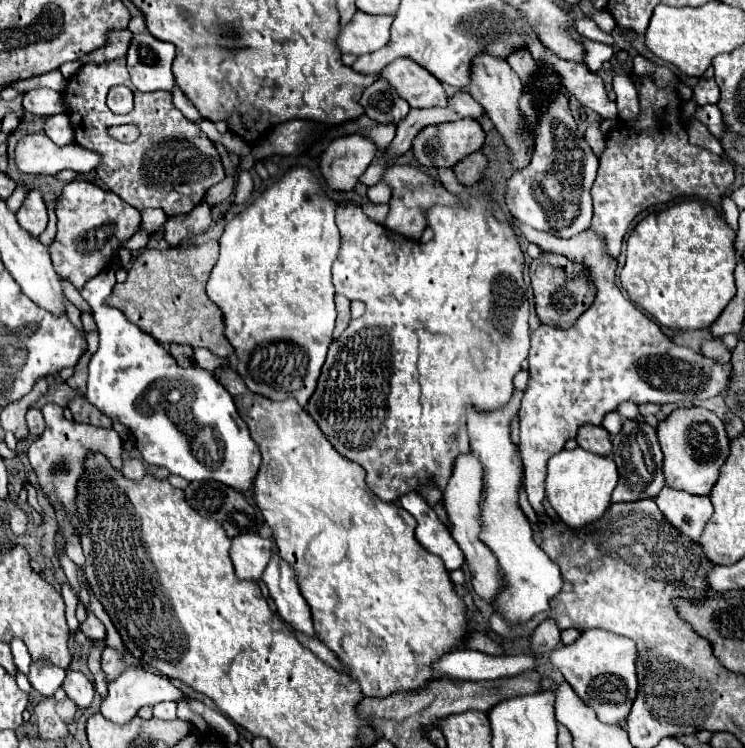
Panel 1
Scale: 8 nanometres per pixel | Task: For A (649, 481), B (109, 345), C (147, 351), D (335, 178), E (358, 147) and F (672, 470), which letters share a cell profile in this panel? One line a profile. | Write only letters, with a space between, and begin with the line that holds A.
A
B C
D E
F

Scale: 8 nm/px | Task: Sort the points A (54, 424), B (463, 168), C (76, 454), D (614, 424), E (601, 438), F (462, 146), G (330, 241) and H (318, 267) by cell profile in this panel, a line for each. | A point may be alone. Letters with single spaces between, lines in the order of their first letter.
A C
B
D
E
F
G H

